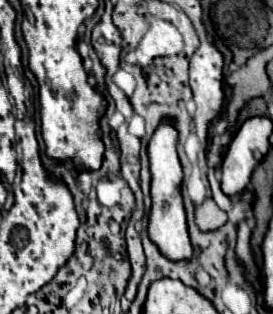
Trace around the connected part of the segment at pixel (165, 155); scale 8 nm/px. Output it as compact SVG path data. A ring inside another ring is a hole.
M165 117L155 129L155 133L151 135L151 141L147 145L149 169L151 169L151 203L153 203L149 211L147 233L163 257L167 257L169 261L189 261L193 257L193 249L189 243L185 209L181 201L183 171L181 171L181 163L177 155L177 139L179 139L179 133L173 125L173 119Z

